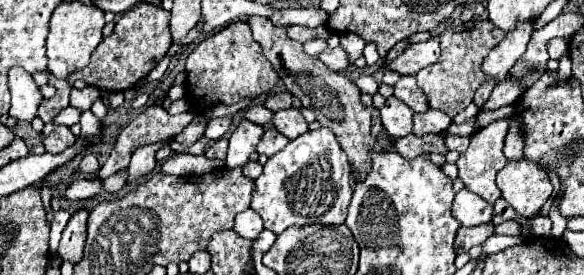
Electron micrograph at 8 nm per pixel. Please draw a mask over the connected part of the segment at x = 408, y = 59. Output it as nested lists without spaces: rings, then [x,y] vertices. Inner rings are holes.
[[[432,38],[428,42],[412,44],[392,62],[384,62],[384,68],[396,70],[402,76],[416,76],[418,70],[438,62],[438,56],[440,56],[440,44],[438,44],[438,38]]]

